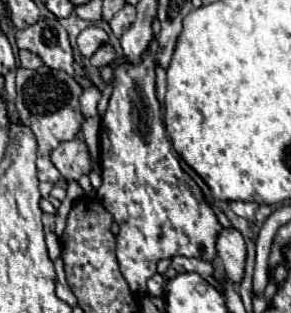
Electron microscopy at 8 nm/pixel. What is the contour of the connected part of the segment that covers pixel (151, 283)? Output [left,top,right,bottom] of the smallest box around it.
[147,273,165,296]

